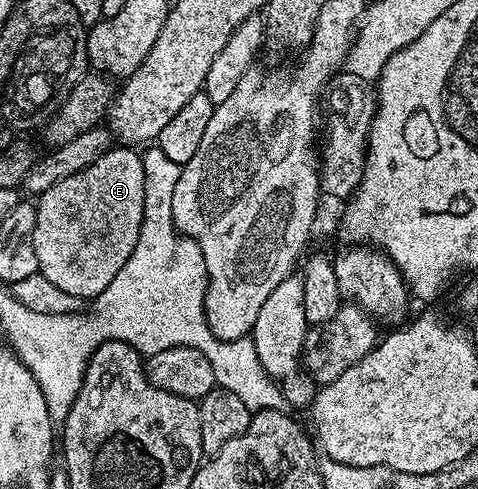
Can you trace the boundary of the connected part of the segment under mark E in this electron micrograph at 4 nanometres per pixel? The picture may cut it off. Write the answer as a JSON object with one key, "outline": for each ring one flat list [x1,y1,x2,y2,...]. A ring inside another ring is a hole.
{"outline":[[124,144,112,146,94,163,54,183,37,197,32,243,38,259,38,272,50,284,57,285,62,292,75,298,91,300,100,295,126,264,138,242,142,208,145,207,145,172,142,169,141,153,134,150,137,149]]}

